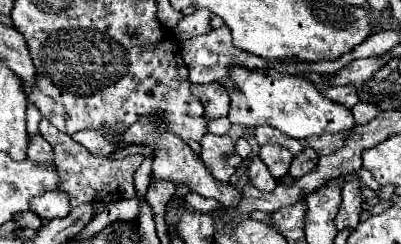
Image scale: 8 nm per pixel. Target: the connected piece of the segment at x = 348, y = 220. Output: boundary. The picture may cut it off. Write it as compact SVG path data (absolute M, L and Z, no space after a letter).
M348 180L342 188L342 204L338 210L338 216L334 220L336 228L356 228L360 222L360 212L364 210L364 194L362 194L362 184L360 180Z

